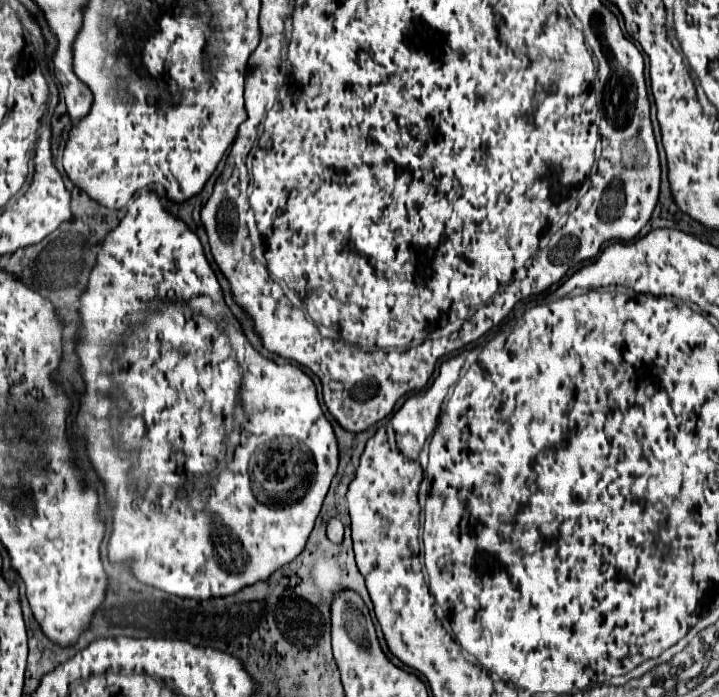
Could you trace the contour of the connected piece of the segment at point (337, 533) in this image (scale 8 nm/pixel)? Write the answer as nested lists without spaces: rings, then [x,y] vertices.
[[[331,518],[331,520],[329,520],[327,536],[329,536],[329,540],[335,542],[335,544],[341,544],[341,542],[343,542],[343,524],[341,524],[337,518]]]

